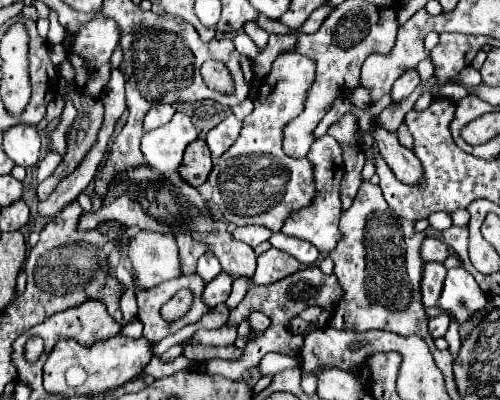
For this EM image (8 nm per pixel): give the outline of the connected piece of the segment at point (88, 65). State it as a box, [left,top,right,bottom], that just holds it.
[68,16,120,98]

